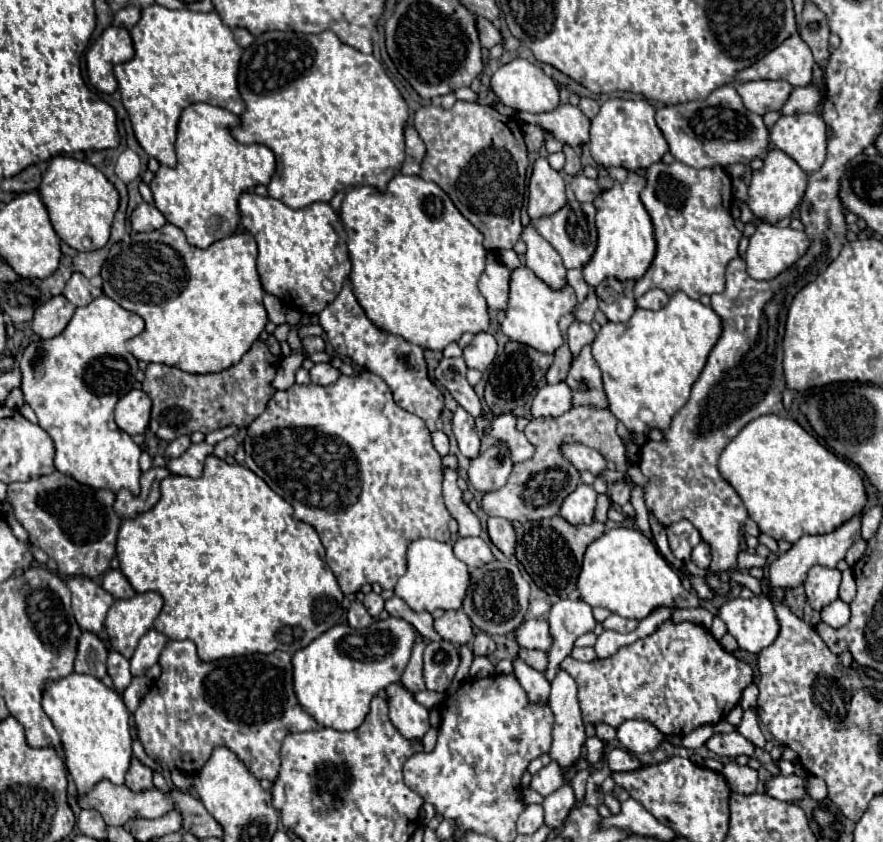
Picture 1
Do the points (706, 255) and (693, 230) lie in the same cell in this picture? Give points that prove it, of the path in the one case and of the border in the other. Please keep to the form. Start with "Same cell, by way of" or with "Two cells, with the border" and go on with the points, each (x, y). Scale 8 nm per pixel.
Same cell, by way of (704, 249)

